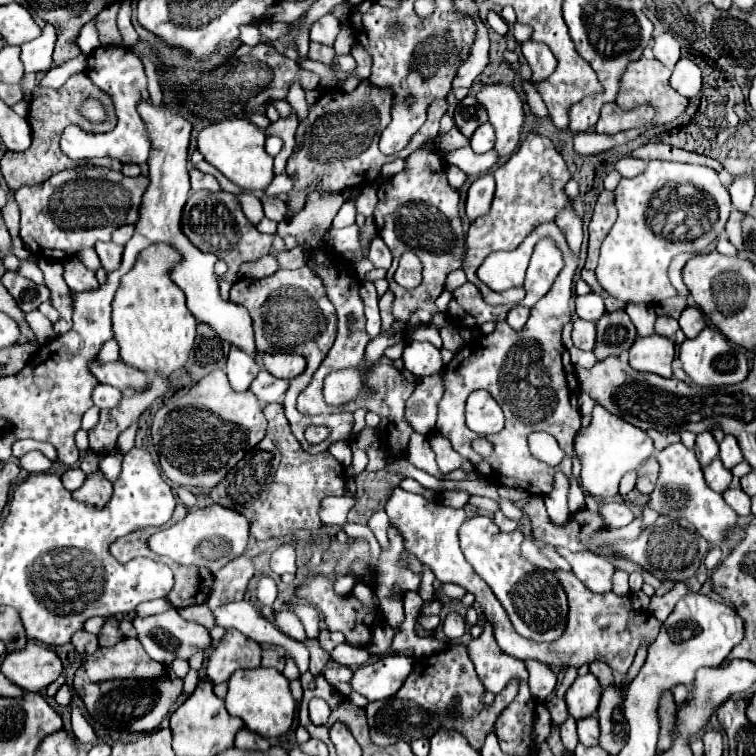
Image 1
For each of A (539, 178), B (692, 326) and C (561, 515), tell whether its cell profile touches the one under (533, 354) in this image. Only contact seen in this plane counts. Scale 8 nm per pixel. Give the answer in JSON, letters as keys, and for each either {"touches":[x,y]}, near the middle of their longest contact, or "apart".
{"A":{"touches":[507,250]},"B":"apart","C":{"touches":[567,489]}}

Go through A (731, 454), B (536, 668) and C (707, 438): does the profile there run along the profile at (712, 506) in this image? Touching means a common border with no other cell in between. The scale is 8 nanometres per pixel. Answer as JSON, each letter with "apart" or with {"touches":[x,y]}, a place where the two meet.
{"A":"apart","B":"apart","C":{"touches":[696,457]}}

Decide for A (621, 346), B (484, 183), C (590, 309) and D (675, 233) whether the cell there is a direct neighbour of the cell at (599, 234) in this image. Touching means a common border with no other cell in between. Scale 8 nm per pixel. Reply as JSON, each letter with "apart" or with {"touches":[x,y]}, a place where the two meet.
{"A":{"touches":[614,310]},"B":"apart","C":{"touches":[602,298]},"D":{"touches":[599,253]}}

